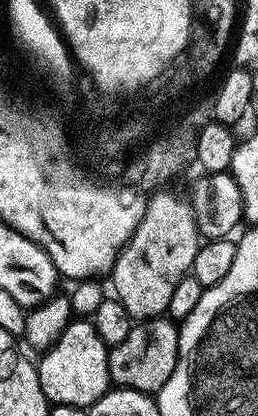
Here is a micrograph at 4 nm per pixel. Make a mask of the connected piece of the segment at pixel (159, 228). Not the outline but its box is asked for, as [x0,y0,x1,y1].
[109,191,201,321]

